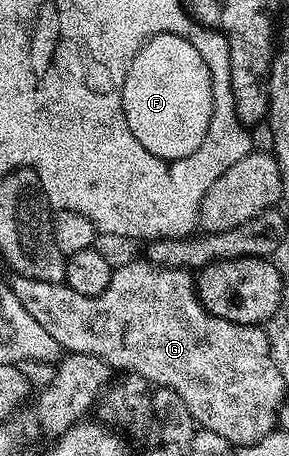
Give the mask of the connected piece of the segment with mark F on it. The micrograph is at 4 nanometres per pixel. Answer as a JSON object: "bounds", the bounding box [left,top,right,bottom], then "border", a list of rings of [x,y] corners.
{"bounds":[122,36,213,160],"border":[[[160,36],[140,53],[126,74],[122,104],[138,142],[167,160],[186,158],[198,150],[213,114],[213,90],[205,59],[187,41]]]}

